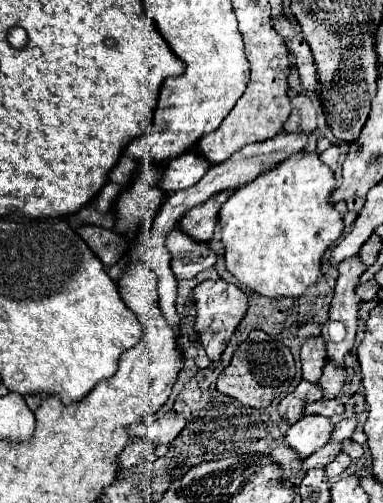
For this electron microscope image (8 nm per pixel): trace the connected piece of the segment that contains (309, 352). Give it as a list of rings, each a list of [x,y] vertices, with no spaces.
[[[309,337],[301,347],[301,365],[303,365],[303,379],[317,383],[323,365],[327,363],[327,351],[321,337]]]

